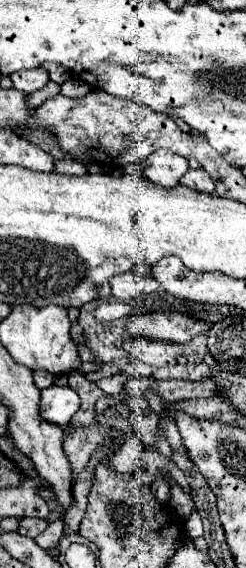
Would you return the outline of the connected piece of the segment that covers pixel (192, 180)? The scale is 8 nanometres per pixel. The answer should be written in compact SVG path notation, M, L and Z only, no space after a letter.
M190 169L182 179L180 185L186 185L190 189L202 191L202 193L214 193L214 181L204 169Z

